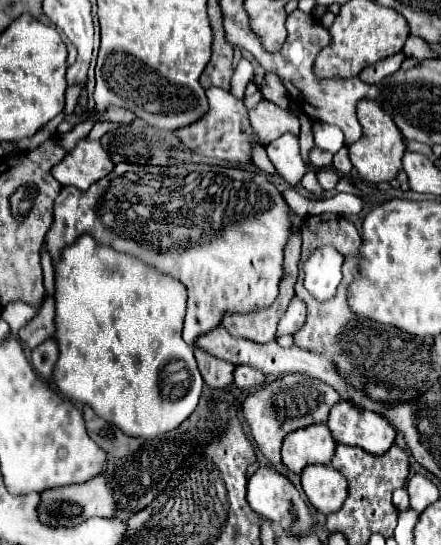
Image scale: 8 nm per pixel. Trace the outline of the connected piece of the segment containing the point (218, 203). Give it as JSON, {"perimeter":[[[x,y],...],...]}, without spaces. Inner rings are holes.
{"perimeter":[[[118,162],[108,176],[94,182],[86,192],[74,186],[64,186],[60,190],[54,200],[54,224],[46,234],[52,260],[58,260],[60,250],[84,232],[92,234],[98,244],[116,248],[124,254],[134,254],[148,266],[178,278],[186,286],[188,308],[184,340],[194,344],[198,336],[220,324],[222,314],[268,308],[276,300],[278,282],[282,278],[284,246],[292,234],[292,224],[290,208],[286,206],[282,192],[262,172],[206,164],[138,166]]]}

